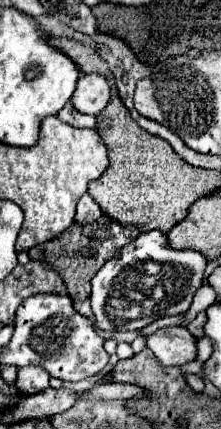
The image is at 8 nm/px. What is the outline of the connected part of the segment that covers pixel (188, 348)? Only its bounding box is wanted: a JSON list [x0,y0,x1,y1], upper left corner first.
[146,326,196,366]

